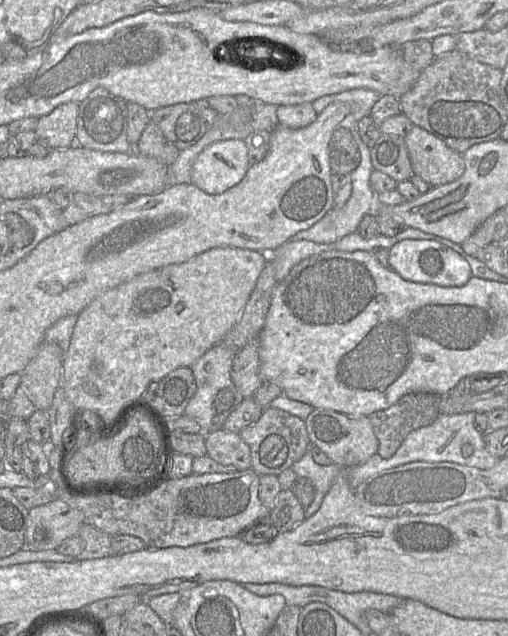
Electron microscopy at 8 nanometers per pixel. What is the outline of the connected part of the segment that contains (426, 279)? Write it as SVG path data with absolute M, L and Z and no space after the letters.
M406 239L395 244L389 251L389 269L407 281L442 287L461 287L472 277L466 260L451 248L433 240Z

